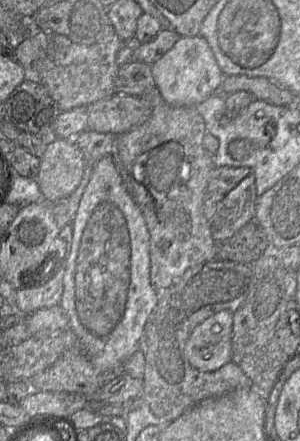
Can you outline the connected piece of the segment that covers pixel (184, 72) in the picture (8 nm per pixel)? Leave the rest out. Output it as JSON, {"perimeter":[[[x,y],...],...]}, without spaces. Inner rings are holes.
{"perimeter":[[[201,35],[181,37],[159,60],[151,65],[155,85],[164,101],[171,106],[194,106],[216,92],[225,75]]]}

